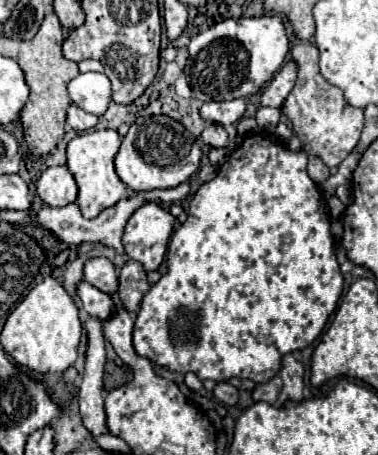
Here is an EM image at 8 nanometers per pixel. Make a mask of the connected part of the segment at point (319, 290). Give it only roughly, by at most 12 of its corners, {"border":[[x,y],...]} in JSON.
{"border":[[307,153],[203,183],[133,347],[267,383],[343,273]]}

